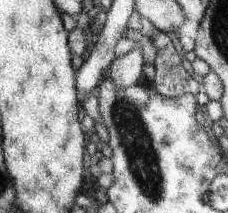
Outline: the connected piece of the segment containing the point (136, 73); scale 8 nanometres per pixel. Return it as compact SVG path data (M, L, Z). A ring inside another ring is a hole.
M133 49L127 54L113 60L106 69L105 79L111 79L115 87L127 89L138 83L143 69L143 52L141 49Z

